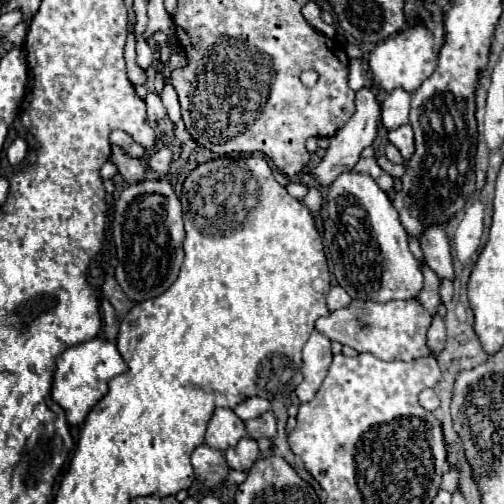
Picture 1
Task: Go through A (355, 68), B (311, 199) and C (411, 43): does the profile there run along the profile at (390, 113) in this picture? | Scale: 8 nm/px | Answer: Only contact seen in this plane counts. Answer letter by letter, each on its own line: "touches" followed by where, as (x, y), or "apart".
A: apart
B: apart
C: touches (400, 88)

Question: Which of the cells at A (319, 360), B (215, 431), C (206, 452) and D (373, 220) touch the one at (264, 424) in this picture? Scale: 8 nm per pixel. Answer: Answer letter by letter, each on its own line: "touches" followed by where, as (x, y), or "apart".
A: apart
B: touches (245, 428)
C: apart
D: apart

